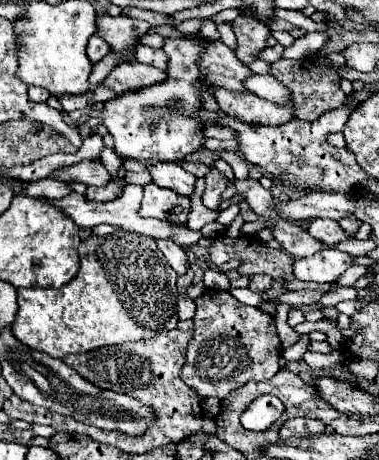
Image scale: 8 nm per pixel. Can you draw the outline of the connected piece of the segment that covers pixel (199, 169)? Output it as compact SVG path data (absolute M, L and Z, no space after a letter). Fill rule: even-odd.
M184 160L184 162L180 162L180 164L182 164L184 170L188 170L190 174L194 174L196 178L202 178L202 176L210 170L206 164L200 164L200 162L186 162L186 160Z

